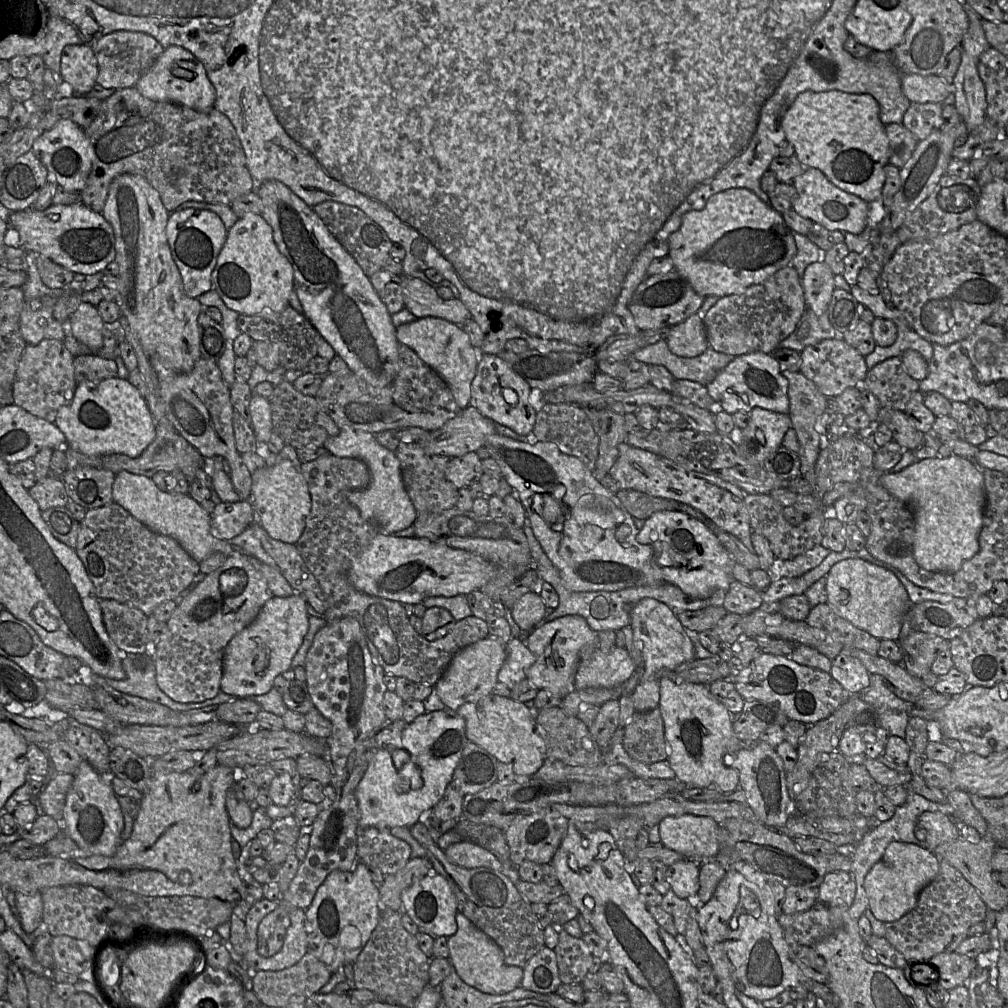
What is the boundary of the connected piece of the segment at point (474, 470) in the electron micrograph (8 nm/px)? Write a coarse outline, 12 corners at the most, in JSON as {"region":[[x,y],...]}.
{"region":[[476,452],[449,459],[445,477],[457,489],[483,474]]}

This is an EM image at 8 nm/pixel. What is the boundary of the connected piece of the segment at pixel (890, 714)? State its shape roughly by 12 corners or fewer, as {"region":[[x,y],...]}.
{"region":[[879,674],[861,694],[880,714],[881,728],[905,738],[914,705],[899,698]]}

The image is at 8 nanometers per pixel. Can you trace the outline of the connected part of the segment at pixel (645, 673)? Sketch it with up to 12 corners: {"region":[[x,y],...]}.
{"region":[[644,598],[629,626],[643,658],[636,711],[659,706],[661,674],[695,659],[666,604]]}

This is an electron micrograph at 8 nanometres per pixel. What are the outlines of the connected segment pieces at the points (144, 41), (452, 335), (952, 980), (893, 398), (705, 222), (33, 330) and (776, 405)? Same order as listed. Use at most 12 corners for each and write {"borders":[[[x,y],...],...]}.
{"borders":[[[137,31],[109,33],[92,49],[97,84],[134,87],[164,50]],[[416,318],[396,327],[441,376],[470,406],[479,354],[461,326]],[[939,953],[903,969],[915,986],[952,990],[966,985],[976,958]],[[900,357],[869,369],[859,387],[905,412],[919,381]],[[714,194],[669,236],[700,296],[741,294],[790,266],[782,214]],[[43,296],[34,311],[25,303],[20,332],[28,345],[66,338],[53,316],[56,298]],[[770,354],[735,356],[706,387],[731,415],[789,415],[788,380]]]}

